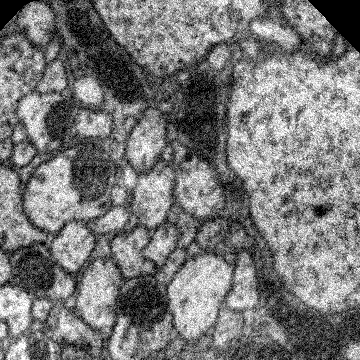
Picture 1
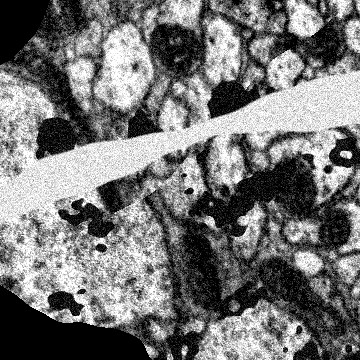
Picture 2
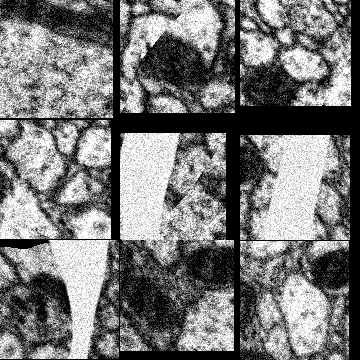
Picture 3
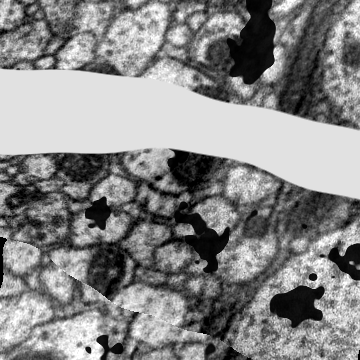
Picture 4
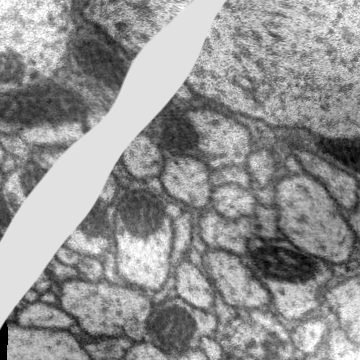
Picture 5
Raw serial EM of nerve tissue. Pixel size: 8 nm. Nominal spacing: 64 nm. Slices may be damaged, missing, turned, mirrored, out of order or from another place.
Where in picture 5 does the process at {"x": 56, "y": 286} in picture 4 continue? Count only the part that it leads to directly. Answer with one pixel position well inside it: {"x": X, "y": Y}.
{"x": 307, "y": 336}

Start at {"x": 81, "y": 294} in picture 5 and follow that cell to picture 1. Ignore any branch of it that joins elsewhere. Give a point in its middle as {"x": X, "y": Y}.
{"x": 4, "y": 215}

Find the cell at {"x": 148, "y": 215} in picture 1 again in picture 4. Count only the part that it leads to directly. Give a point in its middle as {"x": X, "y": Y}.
{"x": 211, "y": 217}

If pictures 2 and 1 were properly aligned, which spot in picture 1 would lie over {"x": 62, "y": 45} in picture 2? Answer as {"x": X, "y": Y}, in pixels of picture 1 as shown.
{"x": 255, "y": 328}

